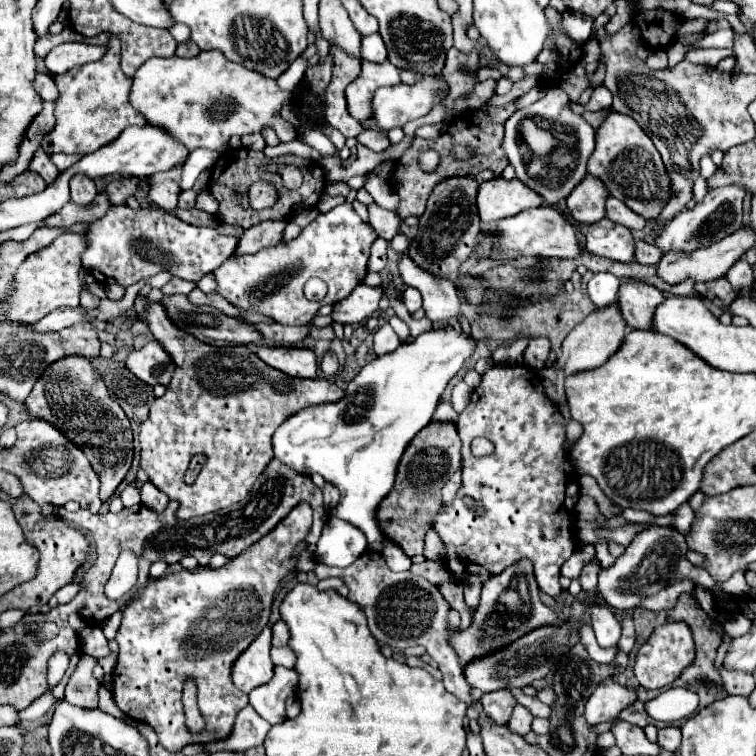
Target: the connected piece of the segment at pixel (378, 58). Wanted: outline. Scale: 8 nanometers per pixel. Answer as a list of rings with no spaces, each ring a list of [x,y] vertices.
[[[366,35],[366,37],[362,37],[360,53],[362,53],[362,59],[374,61],[374,63],[382,63],[382,61],[388,59],[388,51],[386,51],[386,45],[384,45],[380,35]]]

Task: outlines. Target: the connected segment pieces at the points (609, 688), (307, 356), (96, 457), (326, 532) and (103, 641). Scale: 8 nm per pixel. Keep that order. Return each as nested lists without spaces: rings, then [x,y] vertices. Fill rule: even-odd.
[[[610,677],[596,687],[584,707],[584,717],[590,725],[610,721],[612,717],[620,715],[624,707],[628,707],[636,699],[634,691],[624,689],[622,685],[614,683]]]
[[[258,347],[258,357],[272,365],[274,369],[290,375],[290,377],[304,377],[314,379],[318,375],[318,361],[312,349],[300,347]]]
[[[64,357],[52,363],[26,397],[26,407],[32,417],[54,423],[70,441],[84,449],[100,477],[100,499],[108,501],[132,465],[132,429],[126,413],[114,403],[100,375],[92,369],[90,359]]]
[[[330,519],[316,543],[316,557],[328,567],[348,567],[368,549],[366,537],[354,525]]]
[[[86,627],[80,631],[80,645],[82,645],[82,651],[96,657],[96,659],[102,659],[102,657],[108,657],[110,655],[110,647],[108,647],[108,639],[104,637],[102,629],[100,627]]]

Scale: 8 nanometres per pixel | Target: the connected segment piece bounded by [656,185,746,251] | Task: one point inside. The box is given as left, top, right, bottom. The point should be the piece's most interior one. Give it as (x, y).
(720, 213)

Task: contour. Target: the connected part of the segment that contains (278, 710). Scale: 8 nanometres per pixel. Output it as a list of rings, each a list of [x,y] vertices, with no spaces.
[[[274,667],[274,677],[250,691],[250,705],[264,717],[268,723],[276,725],[286,719],[284,701],[296,691],[298,675],[294,669]]]

